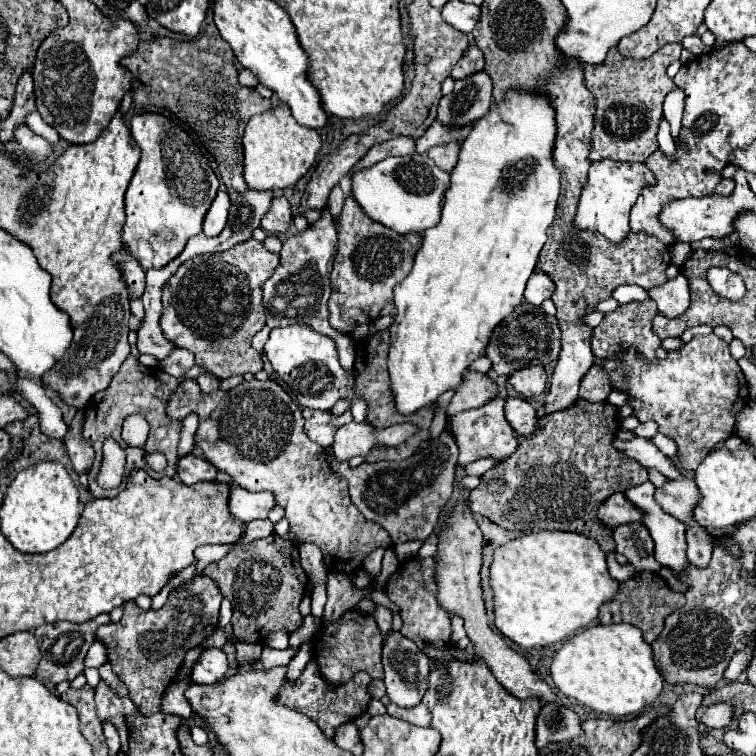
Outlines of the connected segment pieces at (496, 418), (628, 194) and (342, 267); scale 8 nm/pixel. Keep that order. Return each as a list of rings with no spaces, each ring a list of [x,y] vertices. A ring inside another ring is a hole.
[[[493,398],[483,408],[459,412],[447,418],[445,430],[451,432],[451,436],[459,446],[459,466],[471,464],[481,458],[495,458],[495,462],[503,462],[515,452],[515,448],[519,448],[519,438],[511,428],[511,424],[507,424],[507,418],[503,414],[503,404],[505,398]]]
[[[613,160],[593,162],[589,168],[589,178],[581,190],[581,200],[577,206],[573,226],[579,230],[599,232],[607,236],[611,242],[621,242],[631,232],[629,212],[639,198],[639,190],[651,182],[653,182],[653,176],[645,168],[645,164],[613,162]]]
[[[347,196],[335,226],[339,234],[339,250],[331,270],[333,294],[329,298],[329,324],[337,332],[351,336],[359,324],[369,324],[375,316],[379,316],[381,308],[393,300],[393,288],[413,268],[421,236],[397,234],[385,228],[383,224],[371,220],[351,196]]]

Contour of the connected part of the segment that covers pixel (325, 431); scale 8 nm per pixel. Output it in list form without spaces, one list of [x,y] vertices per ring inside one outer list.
[[[303,408],[303,416],[305,416],[307,436],[313,442],[319,442],[323,448],[333,444],[333,436],[335,436],[337,428],[353,421],[350,411],[346,411],[341,416],[335,416],[331,412],[319,412],[319,410],[311,410],[311,408]]]

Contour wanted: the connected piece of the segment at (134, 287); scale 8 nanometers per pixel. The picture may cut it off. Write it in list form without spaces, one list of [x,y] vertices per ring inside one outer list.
[[[125,252],[115,254],[115,260],[121,264],[123,278],[125,278],[127,288],[129,288],[129,296],[131,298],[141,296],[143,294],[143,288],[145,288],[145,272],[139,266],[139,262],[133,256],[127,256]]]

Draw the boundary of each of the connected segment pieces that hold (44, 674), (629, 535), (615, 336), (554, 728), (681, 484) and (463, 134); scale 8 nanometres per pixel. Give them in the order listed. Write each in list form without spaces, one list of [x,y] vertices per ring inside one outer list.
[[[99,614],[97,618],[83,622],[83,624],[57,622],[57,624],[43,624],[39,628],[35,628],[33,634],[35,634],[39,648],[41,648],[41,662],[39,662],[39,668],[37,668],[37,678],[41,682],[51,682],[51,684],[59,684],[63,680],[71,682],[85,668],[83,660],[85,660],[89,646],[95,642],[95,630],[101,624],[109,624],[109,622],[111,622],[109,614]]]
[[[641,522],[617,526],[613,530],[617,552],[623,554],[635,570],[659,572],[661,564],[653,556],[653,538]]]
[[[647,298],[645,302],[629,302],[619,306],[615,312],[607,314],[597,328],[593,328],[591,338],[593,354],[599,358],[619,358],[623,356],[623,352],[627,352],[627,348],[635,346],[635,350],[639,352],[639,356],[643,356],[643,360],[655,360],[657,358],[655,352],[657,348],[661,348],[661,340],[651,332],[651,320],[655,314],[657,308],[651,298]]]
[[[557,702],[543,704],[537,718],[537,748],[547,746],[549,742],[567,742],[577,736],[583,736],[577,712],[567,706],[557,706]]]
[[[693,478],[667,480],[663,488],[657,488],[655,500],[667,514],[687,524],[693,518],[691,508],[695,508],[695,504],[699,502],[699,488],[695,488]]]
[[[439,122],[431,124],[431,128],[427,128],[427,132],[417,140],[417,152],[423,154],[427,152],[431,146],[435,144],[449,144],[453,140],[463,140],[467,138],[469,130],[473,128],[473,124],[467,124],[467,128],[457,128],[457,130],[449,130],[449,128],[443,128]]]

